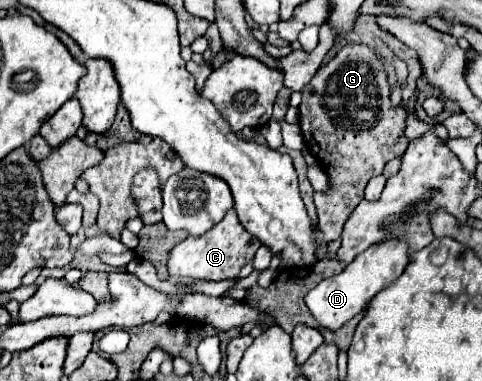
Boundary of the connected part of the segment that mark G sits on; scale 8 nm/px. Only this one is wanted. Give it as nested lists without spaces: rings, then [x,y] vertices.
[[[347,44],[343,46],[337,56],[321,66],[313,80],[301,90],[303,100],[299,104],[299,124],[307,132],[311,130],[311,154],[315,154],[329,174],[331,190],[327,194],[315,192],[315,206],[319,214],[319,230],[327,242],[337,240],[341,236],[343,224],[347,222],[349,214],[355,206],[363,200],[363,190],[373,176],[383,172],[387,160],[397,158],[407,148],[407,140],[403,138],[405,130],[405,110],[401,106],[393,106],[389,100],[389,84],[385,76],[383,58],[369,46],[363,44]]]

